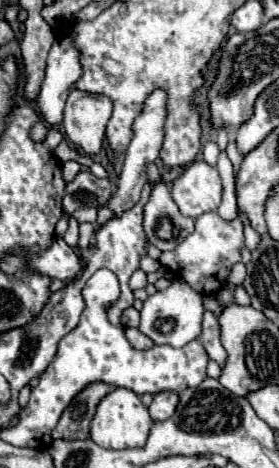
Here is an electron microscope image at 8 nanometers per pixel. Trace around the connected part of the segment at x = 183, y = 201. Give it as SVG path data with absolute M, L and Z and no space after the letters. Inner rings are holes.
M197 160L173 182L171 194L183 216L199 218L201 214L219 208L223 194L221 176L213 166Z

